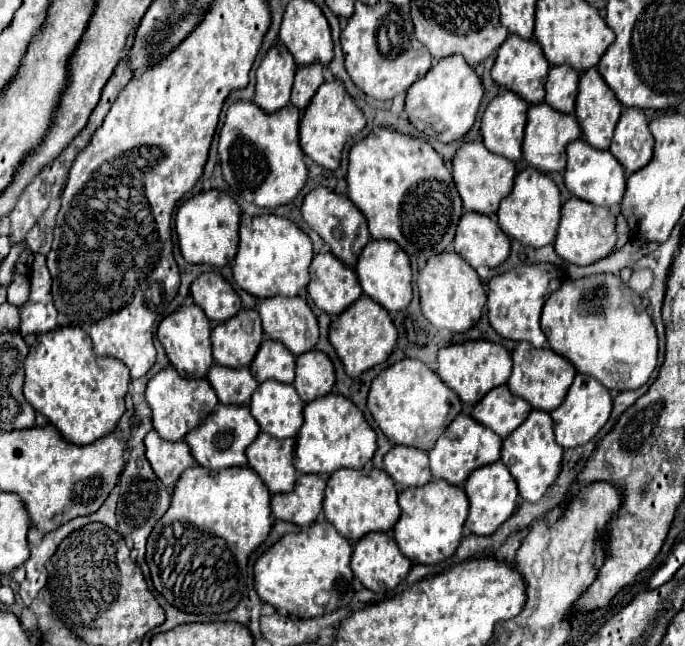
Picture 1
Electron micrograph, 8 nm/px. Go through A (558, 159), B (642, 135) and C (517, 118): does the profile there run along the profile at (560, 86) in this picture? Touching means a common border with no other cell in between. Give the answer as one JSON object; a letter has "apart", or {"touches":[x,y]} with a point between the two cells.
{"A":{"touches":[556,109]},"B":"apart","C":"apart"}

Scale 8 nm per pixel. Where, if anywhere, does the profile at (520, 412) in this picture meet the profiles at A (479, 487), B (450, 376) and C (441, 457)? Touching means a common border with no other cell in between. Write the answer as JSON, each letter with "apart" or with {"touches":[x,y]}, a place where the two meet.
{"A":"apart","B":{"touches":[489,391]},"C":{"touches":[486,426]}}

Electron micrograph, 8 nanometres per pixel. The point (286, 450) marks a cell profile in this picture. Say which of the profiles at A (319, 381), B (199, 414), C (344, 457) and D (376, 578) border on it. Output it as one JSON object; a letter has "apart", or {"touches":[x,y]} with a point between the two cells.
{"A":"apart","B":"apart","C":{"touches":[294,457]},"D":"apart"}

